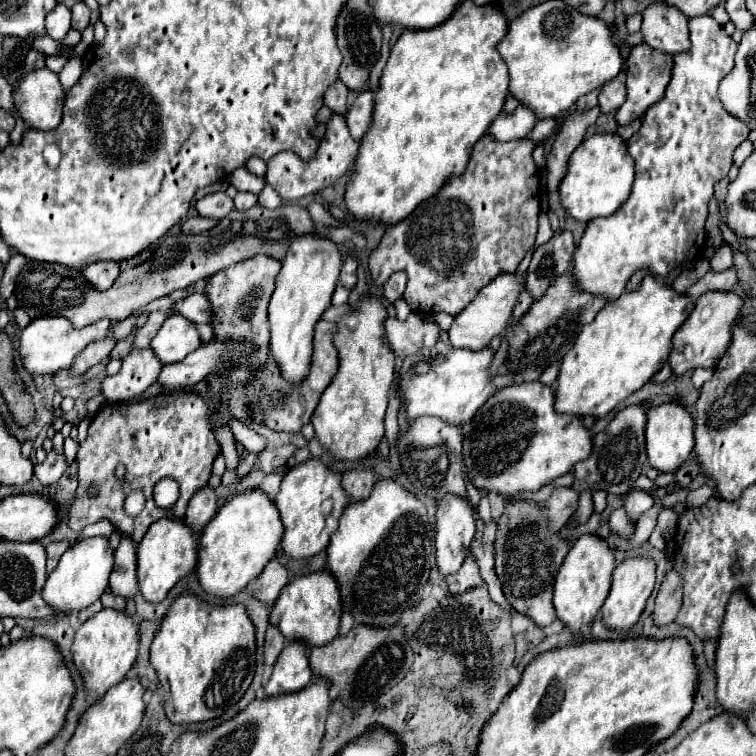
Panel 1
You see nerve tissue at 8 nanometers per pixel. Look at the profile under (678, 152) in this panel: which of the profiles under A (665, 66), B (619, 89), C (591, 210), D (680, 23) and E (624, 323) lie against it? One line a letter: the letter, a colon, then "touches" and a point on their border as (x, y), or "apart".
A: touches (665, 87)
B: apart
C: touches (630, 188)
D: touches (689, 40)
E: touches (617, 297)

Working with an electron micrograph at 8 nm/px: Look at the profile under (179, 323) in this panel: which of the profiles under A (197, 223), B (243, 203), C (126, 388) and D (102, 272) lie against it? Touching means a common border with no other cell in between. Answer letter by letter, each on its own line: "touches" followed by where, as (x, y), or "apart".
A: apart
B: apart
C: touches (155, 355)
D: apart

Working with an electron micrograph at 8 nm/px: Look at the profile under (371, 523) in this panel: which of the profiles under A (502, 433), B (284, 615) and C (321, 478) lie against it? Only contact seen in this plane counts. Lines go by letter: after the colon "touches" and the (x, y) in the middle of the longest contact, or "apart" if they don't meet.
A: apart
B: touches (336, 587)
C: touches (337, 526)

